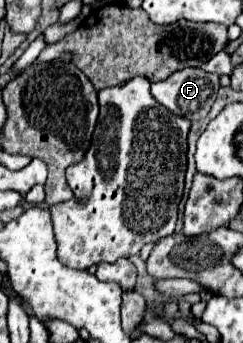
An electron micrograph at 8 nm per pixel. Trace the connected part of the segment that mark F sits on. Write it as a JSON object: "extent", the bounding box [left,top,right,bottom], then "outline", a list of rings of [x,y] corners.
{"extent":[152,68,220,120],"outline":[[[202,68],[178,70],[170,78],[152,84],[152,96],[170,112],[188,120],[202,120],[210,112],[220,88],[220,76]]]}

